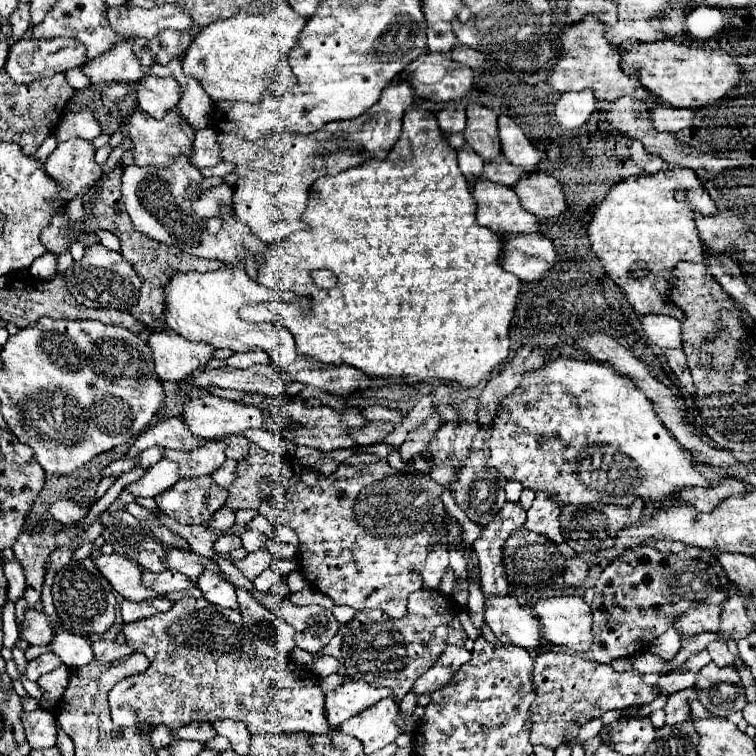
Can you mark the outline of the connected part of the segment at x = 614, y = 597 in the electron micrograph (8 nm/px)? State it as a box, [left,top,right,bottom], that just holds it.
[591,546,731,664]

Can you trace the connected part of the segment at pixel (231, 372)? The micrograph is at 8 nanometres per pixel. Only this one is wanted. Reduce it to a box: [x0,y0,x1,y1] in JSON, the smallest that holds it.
[195,364,287,396]

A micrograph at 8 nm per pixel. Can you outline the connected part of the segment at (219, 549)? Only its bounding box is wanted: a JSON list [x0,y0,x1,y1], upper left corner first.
[213,536,241,554]

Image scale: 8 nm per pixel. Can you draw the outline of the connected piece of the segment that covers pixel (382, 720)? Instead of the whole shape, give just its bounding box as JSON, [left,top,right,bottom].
[341,698,399,754]

